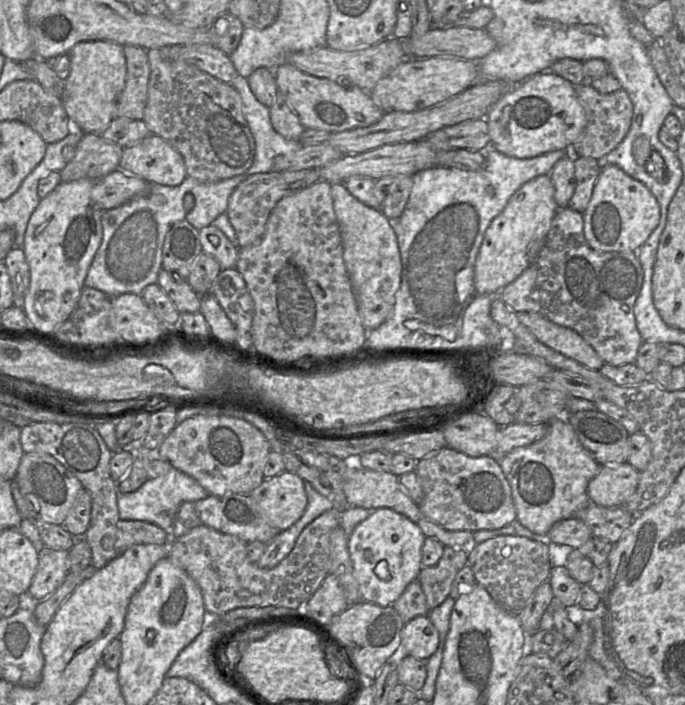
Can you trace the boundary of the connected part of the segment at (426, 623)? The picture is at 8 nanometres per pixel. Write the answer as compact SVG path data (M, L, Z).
M417 616L405 623L401 631L400 653L429 659L438 649L439 632L427 616Z

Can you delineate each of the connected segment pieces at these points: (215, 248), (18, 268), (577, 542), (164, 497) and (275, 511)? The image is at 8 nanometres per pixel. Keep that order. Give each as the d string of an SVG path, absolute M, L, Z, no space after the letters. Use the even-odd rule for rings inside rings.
M209 225L199 231L202 252L213 257L221 269L235 268L239 248L231 243L227 236L216 226Z
M14 247L4 259L11 280L13 306L24 307L24 298L30 285L30 270L22 248Z
M575 516L555 523L547 534L547 540L580 549L592 536L587 524Z
M172 468L166 475L148 479L132 493L118 494L117 506L121 520L145 521L169 532L179 507L185 502L205 499L209 493L192 477Z
M288 471L264 479L249 496L266 522L279 531L294 525L304 514L308 504L304 480Z

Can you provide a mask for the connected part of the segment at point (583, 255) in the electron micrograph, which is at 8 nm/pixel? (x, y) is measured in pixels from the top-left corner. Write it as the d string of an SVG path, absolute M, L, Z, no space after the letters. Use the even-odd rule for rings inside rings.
M570 207L558 209L544 244L533 263L501 290L500 298L515 313L533 312L570 328L590 344L604 363L613 366L635 363L643 340L636 327L633 308L643 283L643 270L637 252L600 252L593 250L583 233L583 213Z

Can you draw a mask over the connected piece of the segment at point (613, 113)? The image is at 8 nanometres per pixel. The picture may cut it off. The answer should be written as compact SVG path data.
M588 81L574 85L574 88L585 110L587 123L571 145L571 152L575 158L591 157L598 160L614 150L627 135L632 122L633 105L623 88L602 94L595 90Z

